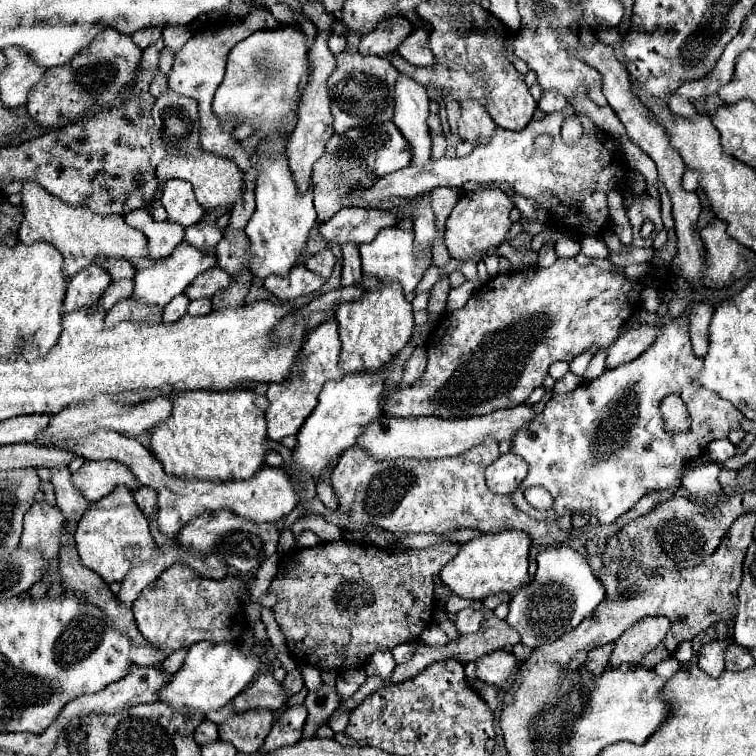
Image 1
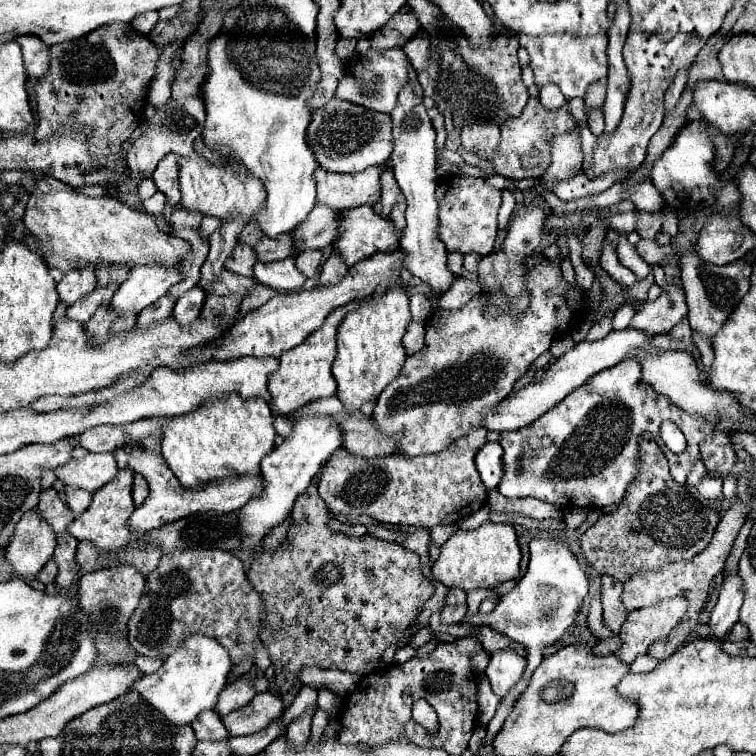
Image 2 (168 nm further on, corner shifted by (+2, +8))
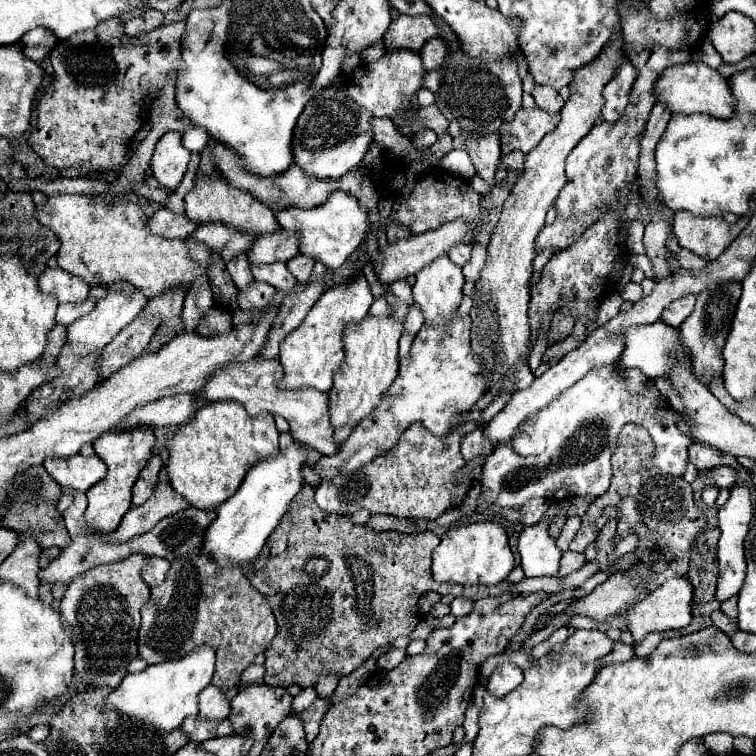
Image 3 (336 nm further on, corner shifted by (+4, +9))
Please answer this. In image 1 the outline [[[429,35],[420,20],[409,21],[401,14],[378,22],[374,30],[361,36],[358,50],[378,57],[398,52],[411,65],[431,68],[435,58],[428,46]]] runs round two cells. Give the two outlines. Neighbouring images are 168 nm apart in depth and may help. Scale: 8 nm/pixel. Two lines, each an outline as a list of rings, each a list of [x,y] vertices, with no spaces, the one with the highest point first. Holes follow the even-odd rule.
[[[403,15],[393,16],[380,21],[374,30],[361,36],[358,50],[362,55],[386,57],[398,52],[399,44],[412,34],[412,21]]]
[[[420,20],[411,21],[414,30],[399,44],[398,54],[411,65],[431,68],[435,64],[435,58],[428,46],[430,33],[422,27]]]

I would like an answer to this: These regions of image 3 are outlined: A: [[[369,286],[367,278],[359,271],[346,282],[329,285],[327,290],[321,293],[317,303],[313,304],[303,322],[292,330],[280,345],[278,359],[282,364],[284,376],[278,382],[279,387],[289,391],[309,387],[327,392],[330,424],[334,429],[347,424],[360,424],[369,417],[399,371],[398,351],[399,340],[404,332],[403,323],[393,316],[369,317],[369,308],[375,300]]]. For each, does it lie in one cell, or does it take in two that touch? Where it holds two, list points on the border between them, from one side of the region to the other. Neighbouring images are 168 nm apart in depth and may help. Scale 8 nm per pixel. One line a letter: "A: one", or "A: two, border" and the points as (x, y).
A: two, border (368, 315), (345, 329), (342, 336), (344, 357), (327, 391)

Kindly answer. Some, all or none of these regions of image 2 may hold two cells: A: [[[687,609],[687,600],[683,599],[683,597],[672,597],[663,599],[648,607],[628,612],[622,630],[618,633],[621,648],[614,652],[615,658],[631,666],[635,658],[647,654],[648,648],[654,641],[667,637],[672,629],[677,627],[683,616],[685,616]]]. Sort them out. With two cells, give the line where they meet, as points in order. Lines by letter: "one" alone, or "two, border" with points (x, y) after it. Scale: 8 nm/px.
A: one

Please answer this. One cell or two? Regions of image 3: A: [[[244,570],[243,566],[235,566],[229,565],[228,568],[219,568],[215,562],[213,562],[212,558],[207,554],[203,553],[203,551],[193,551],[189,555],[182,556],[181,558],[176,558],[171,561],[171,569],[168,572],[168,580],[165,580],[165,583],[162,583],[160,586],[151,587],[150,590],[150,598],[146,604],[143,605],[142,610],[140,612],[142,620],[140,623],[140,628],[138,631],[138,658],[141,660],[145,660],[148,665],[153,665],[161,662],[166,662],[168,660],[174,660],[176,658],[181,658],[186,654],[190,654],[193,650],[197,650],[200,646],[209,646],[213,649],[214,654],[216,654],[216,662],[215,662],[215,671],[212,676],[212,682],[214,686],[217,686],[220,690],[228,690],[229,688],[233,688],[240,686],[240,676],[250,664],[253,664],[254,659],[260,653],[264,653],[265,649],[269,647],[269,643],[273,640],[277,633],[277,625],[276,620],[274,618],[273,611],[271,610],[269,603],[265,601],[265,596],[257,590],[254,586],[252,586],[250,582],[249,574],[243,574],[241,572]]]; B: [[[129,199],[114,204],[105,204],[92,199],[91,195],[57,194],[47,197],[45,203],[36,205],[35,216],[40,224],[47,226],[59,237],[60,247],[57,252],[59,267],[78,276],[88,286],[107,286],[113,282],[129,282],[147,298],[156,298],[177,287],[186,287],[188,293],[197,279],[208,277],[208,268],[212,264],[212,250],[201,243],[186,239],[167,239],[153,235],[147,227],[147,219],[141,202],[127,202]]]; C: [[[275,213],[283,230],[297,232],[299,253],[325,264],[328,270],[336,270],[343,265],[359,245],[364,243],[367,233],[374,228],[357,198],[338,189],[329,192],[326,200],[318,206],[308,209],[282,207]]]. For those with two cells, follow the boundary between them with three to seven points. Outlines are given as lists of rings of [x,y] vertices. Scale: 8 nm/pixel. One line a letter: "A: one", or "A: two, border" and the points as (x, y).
A: one
B: one
C: one

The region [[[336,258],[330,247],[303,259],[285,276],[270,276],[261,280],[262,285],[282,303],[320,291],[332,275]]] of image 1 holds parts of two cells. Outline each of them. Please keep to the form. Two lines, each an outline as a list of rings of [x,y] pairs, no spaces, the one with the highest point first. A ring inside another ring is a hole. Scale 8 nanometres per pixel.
[[[330,247],[321,249],[319,253],[310,255],[309,258],[303,259],[302,261],[309,271],[312,271],[312,273],[315,273],[319,277],[323,277],[325,280],[331,277],[335,262],[336,258]]]
[[[299,262],[287,275],[265,277],[261,282],[270,293],[273,293],[273,296],[285,303],[302,295],[320,291],[326,280],[312,273],[302,262]]]

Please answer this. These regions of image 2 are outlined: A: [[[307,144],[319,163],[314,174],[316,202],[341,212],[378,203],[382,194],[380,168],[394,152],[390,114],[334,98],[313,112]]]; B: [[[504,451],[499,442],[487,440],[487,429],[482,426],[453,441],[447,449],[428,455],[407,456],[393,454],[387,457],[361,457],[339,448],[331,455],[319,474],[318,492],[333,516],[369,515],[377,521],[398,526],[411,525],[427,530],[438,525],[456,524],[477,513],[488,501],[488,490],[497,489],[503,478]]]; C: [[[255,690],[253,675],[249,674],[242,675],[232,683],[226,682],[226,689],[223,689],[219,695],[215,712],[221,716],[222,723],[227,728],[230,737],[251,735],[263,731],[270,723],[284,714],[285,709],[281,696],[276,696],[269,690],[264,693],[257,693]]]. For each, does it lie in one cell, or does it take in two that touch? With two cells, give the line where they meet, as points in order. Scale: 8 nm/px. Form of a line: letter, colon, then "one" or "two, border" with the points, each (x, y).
A: two, border (319, 166), (327, 170), (344, 173), (360, 172), (370, 166), (380, 167)
B: two, border (487, 440), (478, 449), (474, 457), (474, 464), (477, 467), (479, 479), (487, 490)
C: two, border (258, 693), (252, 700), (240, 708), (236, 708), (221, 717)

